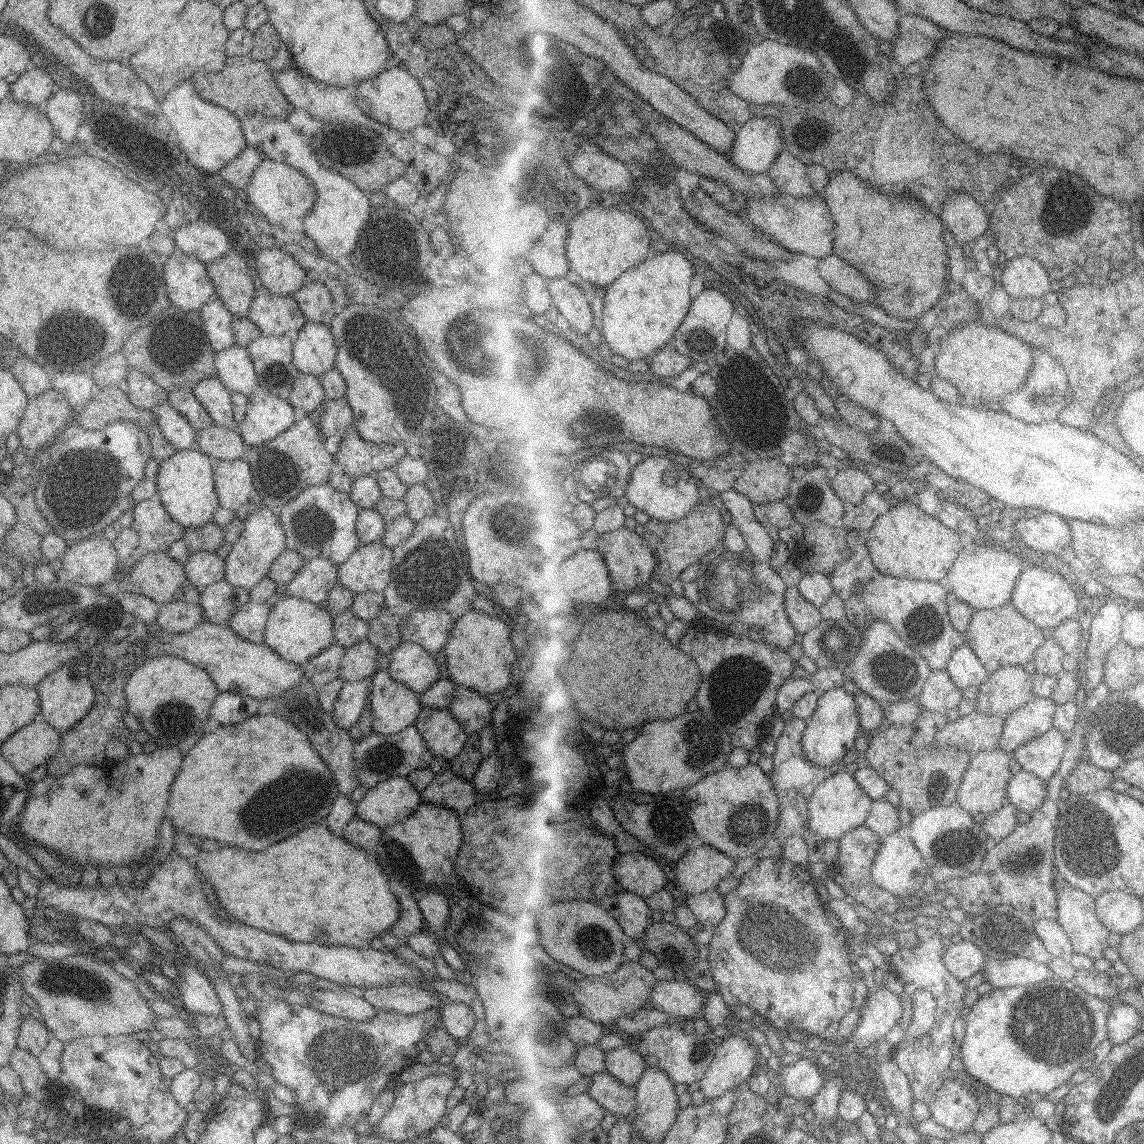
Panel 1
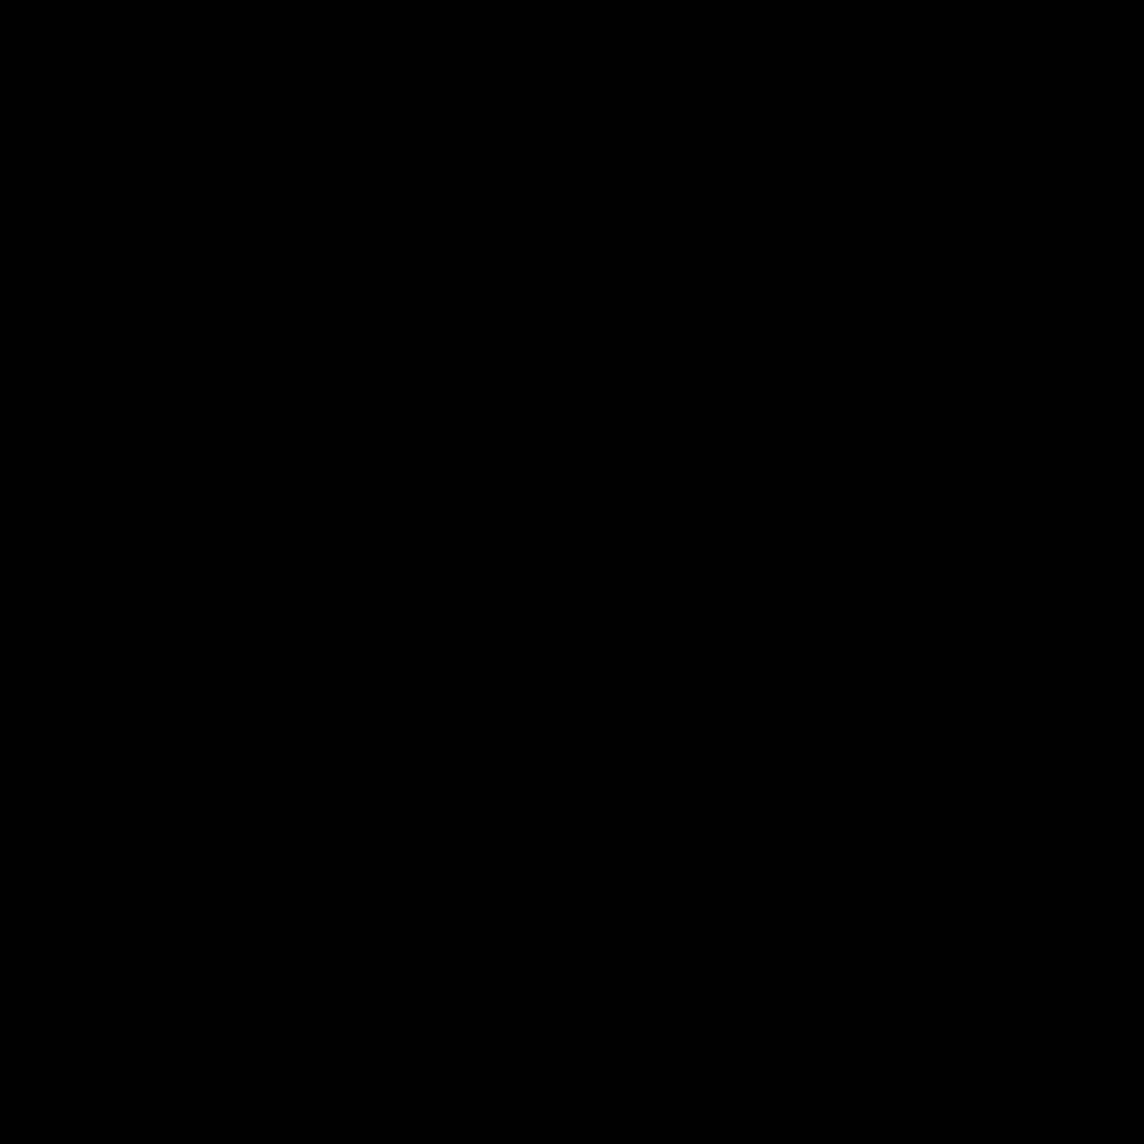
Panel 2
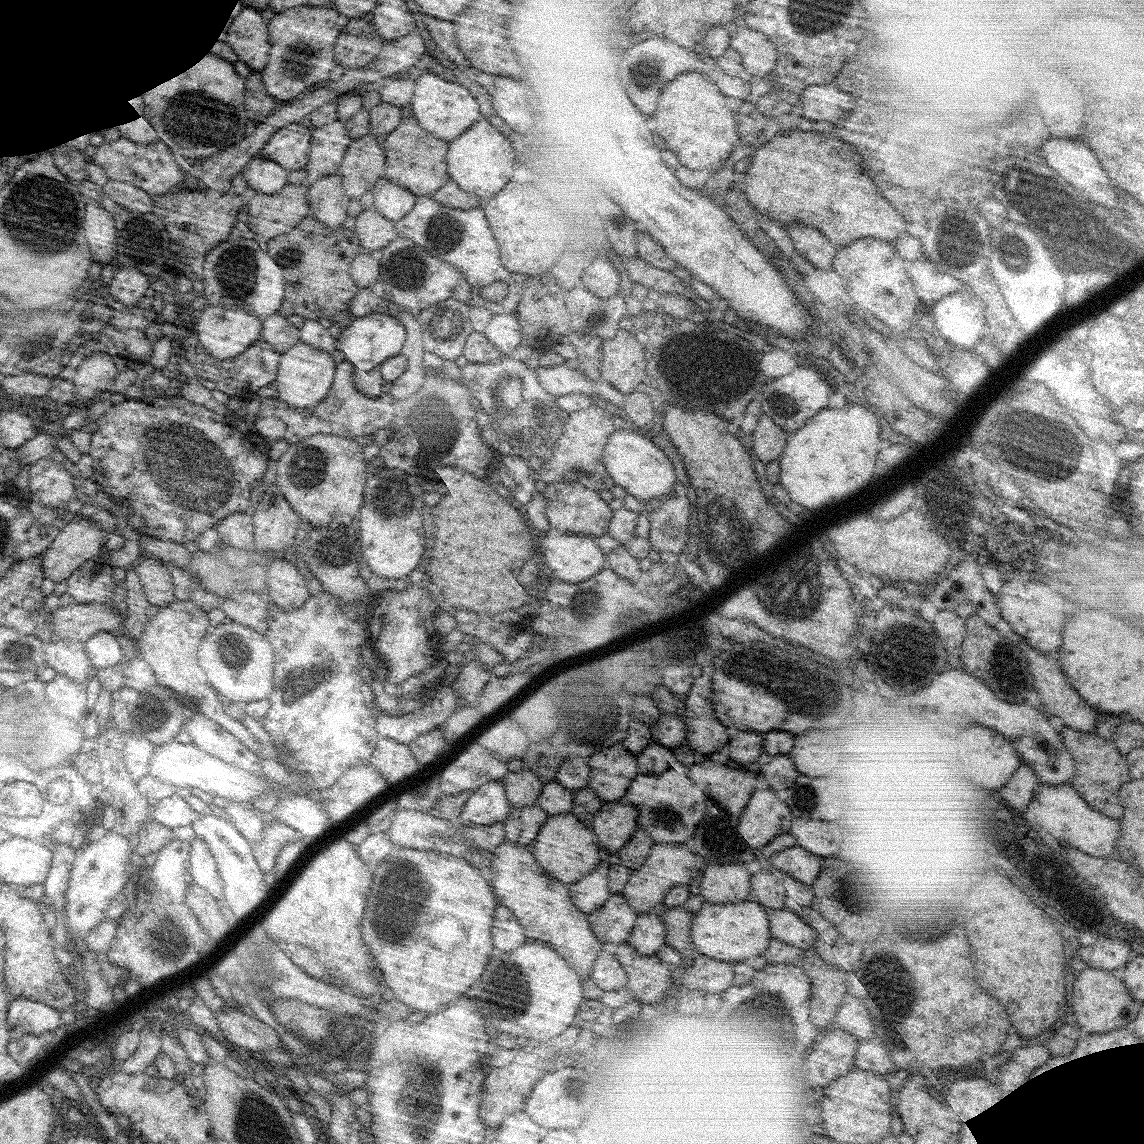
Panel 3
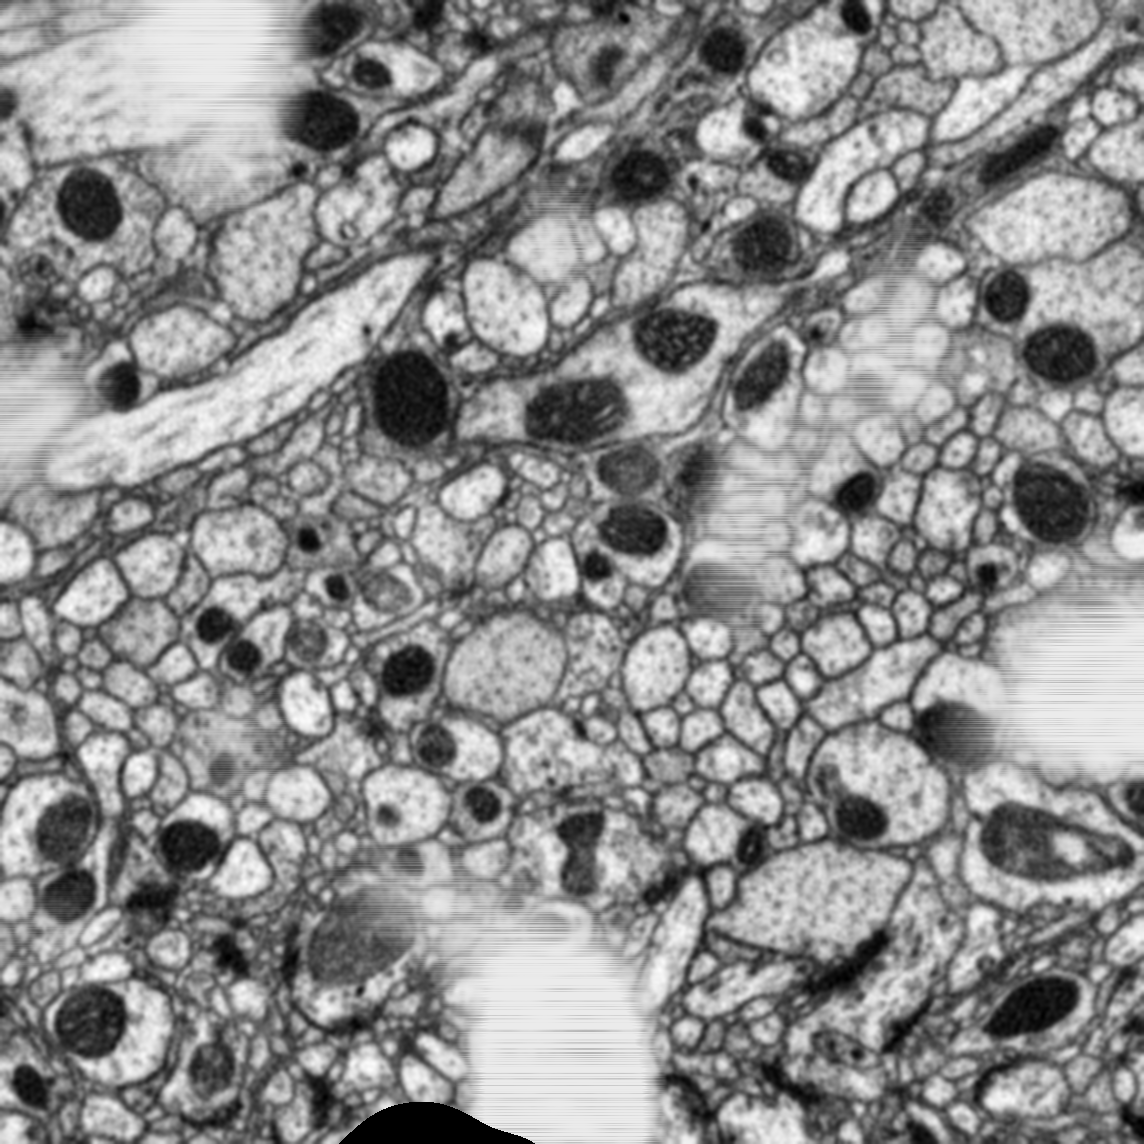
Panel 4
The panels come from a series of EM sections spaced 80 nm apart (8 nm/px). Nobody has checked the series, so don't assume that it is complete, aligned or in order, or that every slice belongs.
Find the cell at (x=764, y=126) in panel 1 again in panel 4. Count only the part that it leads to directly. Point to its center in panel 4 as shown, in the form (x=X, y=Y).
(x=411, y=146)

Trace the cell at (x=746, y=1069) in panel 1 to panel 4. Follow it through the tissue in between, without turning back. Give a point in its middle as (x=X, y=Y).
(x=428, y=1089)

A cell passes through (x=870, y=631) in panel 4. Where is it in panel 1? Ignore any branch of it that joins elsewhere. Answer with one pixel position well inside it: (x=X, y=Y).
(x=248, y=624)

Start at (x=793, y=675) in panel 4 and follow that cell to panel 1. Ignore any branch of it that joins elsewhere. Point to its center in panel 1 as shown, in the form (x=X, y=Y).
(x=325, y=668)

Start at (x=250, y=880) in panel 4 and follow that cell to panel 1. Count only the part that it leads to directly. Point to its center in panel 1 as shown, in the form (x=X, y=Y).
(x=897, y=866)

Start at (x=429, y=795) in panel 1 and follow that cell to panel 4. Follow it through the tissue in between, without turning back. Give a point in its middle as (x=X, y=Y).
(x=674, y=805)

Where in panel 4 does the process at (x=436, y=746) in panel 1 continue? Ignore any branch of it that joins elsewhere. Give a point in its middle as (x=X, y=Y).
(x=704, y=726)

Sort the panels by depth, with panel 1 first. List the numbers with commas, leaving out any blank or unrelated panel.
1, 3, 4

